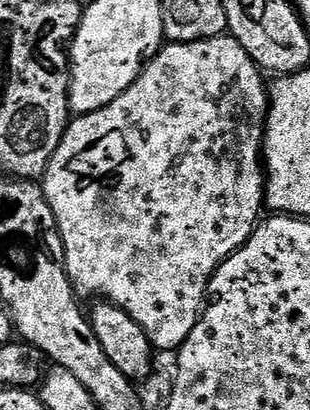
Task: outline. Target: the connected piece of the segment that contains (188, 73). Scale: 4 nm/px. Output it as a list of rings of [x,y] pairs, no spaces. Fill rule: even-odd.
[[[224,36],[221,38],[210,38],[204,42],[177,42],[164,45],[159,53],[144,66],[137,81],[121,96],[117,96],[117,100],[113,100],[113,104],[109,104],[92,114],[80,114],[68,125],[67,130],[63,133],[61,144],[57,148],[57,152],[53,152],[51,163],[48,164],[47,172],[41,179],[43,195],[47,198],[49,208],[53,208],[53,216],[57,220],[57,228],[63,238],[63,251],[67,261],[67,275],[71,277],[71,285],[74,286],[76,295],[82,296],[84,299],[87,297],[91,298],[90,300],[106,300],[117,304],[121,308],[125,308],[125,312],[129,312],[129,316],[133,316],[133,320],[144,323],[148,331],[153,332],[153,346],[156,351],[171,350],[171,352],[175,352],[183,345],[183,341],[189,336],[189,332],[193,332],[193,328],[199,323],[199,316],[205,309],[205,299],[209,294],[211,277],[215,274],[216,268],[231,254],[238,252],[250,240],[251,233],[255,231],[255,227],[260,221],[261,213],[259,214],[259,209],[262,211],[265,206],[263,134],[267,130],[267,113],[269,111],[269,86],[266,81],[263,83],[263,78],[265,79],[264,71],[259,69],[258,64],[249,56],[249,52],[245,52],[245,48],[241,48],[241,44],[237,44],[237,40],[233,37]]]

